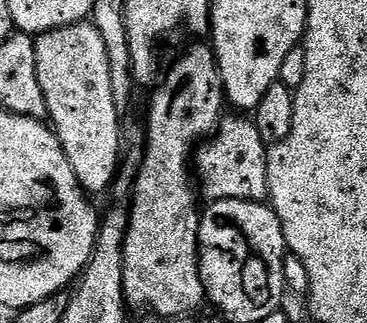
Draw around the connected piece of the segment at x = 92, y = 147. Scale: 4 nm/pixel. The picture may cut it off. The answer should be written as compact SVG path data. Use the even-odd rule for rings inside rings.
M85 20L39 35L36 38L36 55L38 84L42 84L42 96L46 100L48 109L47 121L66 152L66 160L70 160L70 168L74 168L74 176L85 194L89 196L104 194L113 187L118 176L120 118L122 118L121 111L116 108L112 91L110 60L106 52L106 44L98 28L92 25L91 21Z

